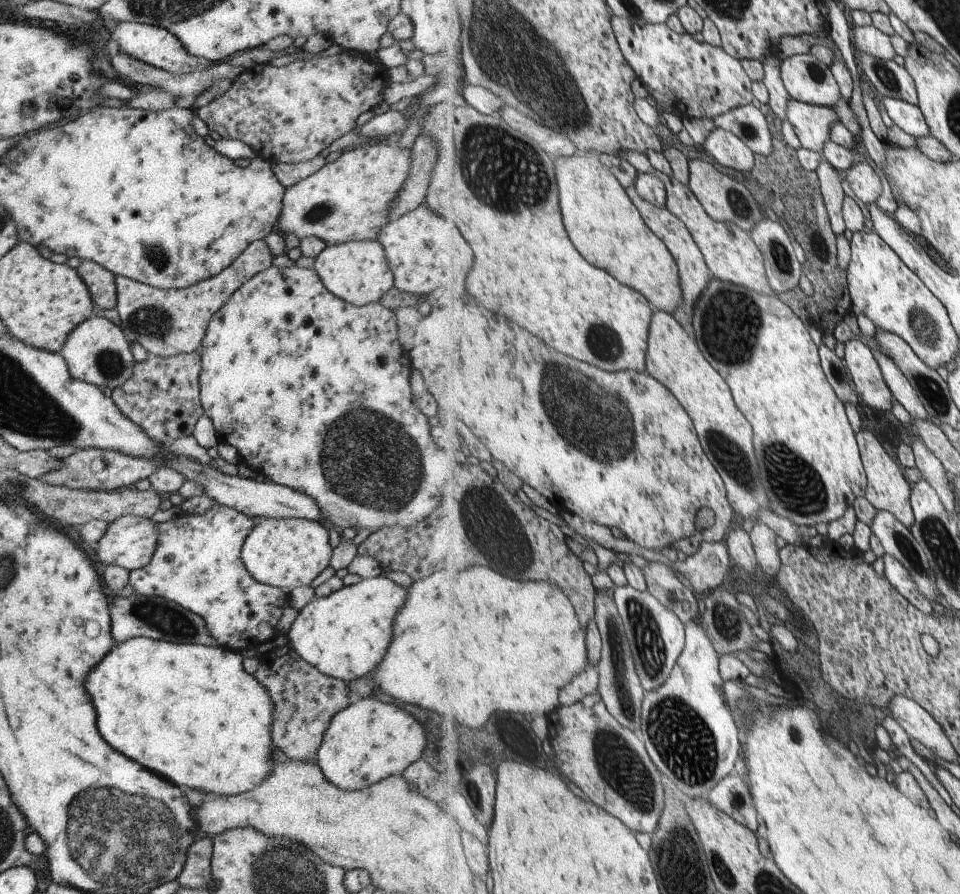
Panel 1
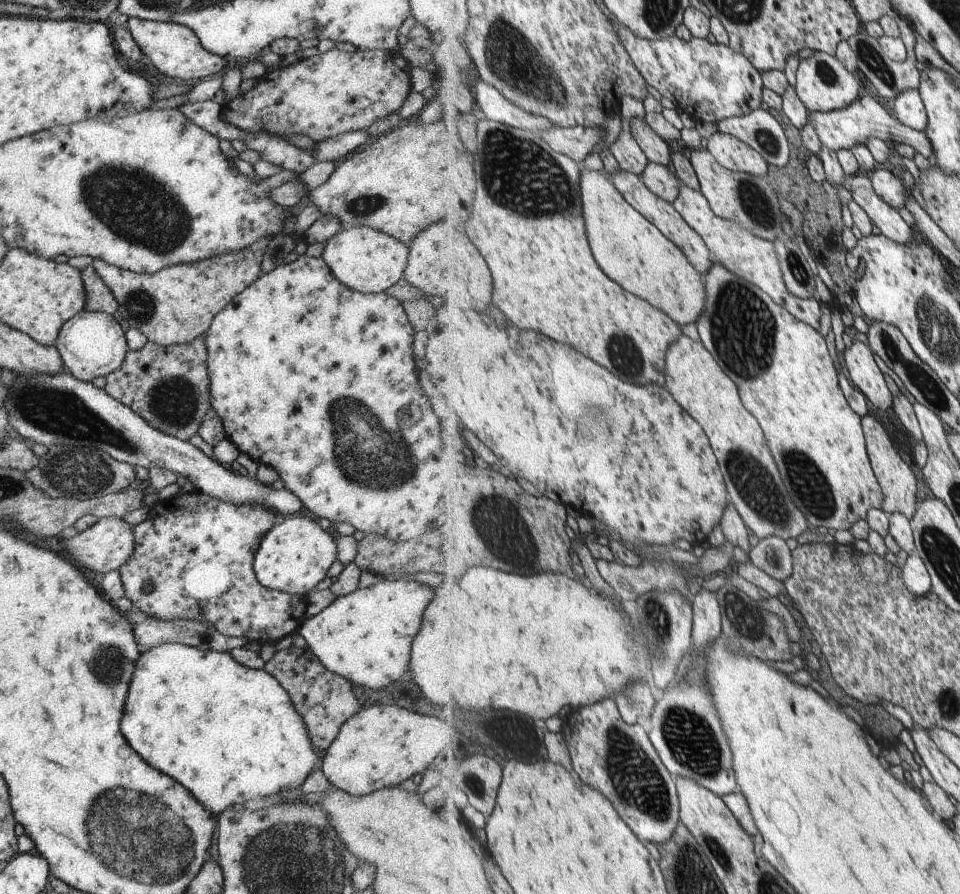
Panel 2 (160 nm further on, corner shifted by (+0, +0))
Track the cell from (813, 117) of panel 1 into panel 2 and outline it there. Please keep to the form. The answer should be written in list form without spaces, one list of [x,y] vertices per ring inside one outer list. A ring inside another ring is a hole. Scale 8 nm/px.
[[[871,96],[857,99],[852,105],[841,110],[828,113],[810,111],[810,119],[813,121],[813,128],[816,130],[821,147],[829,147],[830,149],[840,151],[841,149],[852,149],[857,145],[866,145],[870,138],[876,138],[891,144],[907,144],[929,160],[931,160],[934,154],[932,142],[925,131],[921,132],[903,124],[897,117],[893,118],[893,114],[887,112]]]

